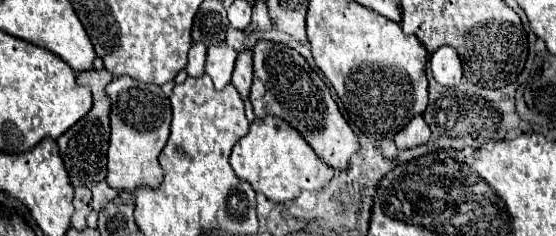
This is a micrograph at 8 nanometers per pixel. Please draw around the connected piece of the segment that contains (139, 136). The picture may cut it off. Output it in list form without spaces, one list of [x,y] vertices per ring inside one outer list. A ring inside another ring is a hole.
[[[130,76],[114,78],[106,92],[112,100],[110,112],[110,146],[108,146],[108,186],[116,190],[134,190],[142,184],[156,188],[162,182],[162,166],[158,164],[158,154],[162,152],[172,120],[172,108],[160,86],[142,84]]]

